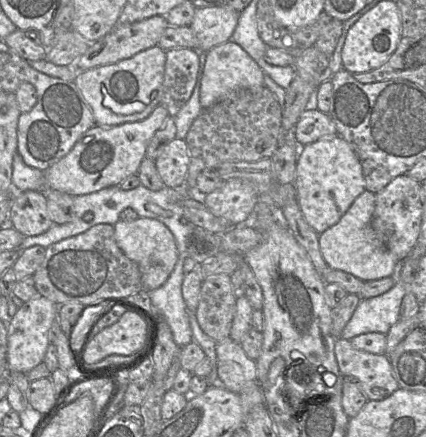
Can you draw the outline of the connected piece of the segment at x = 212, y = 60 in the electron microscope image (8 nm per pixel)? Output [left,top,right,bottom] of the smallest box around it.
[199,40,264,108]

